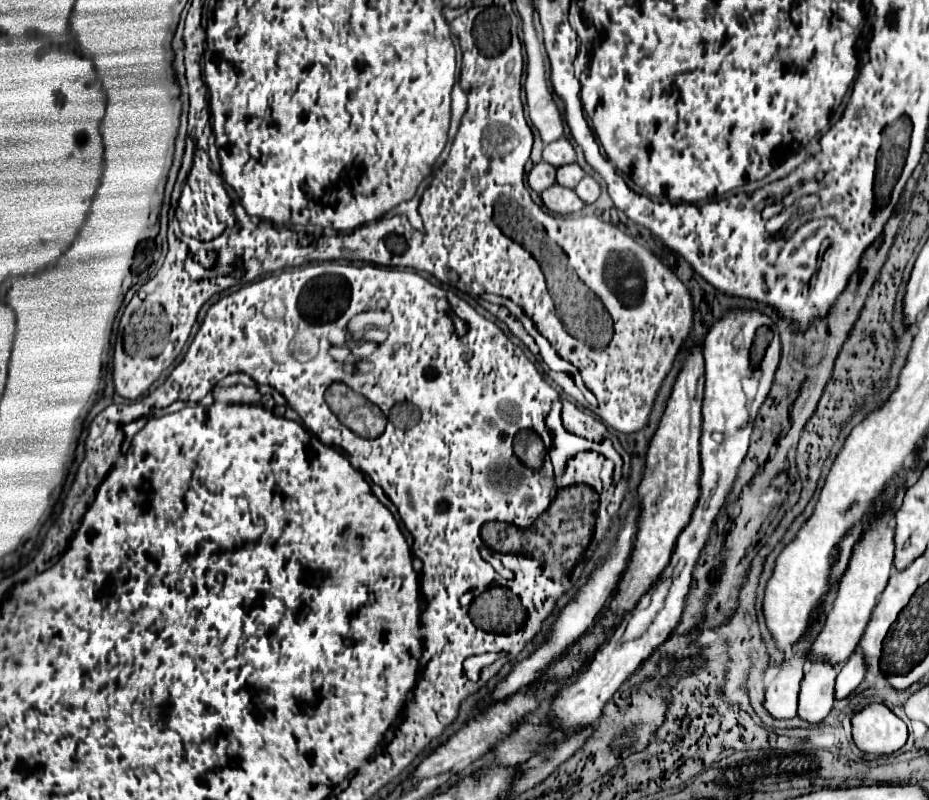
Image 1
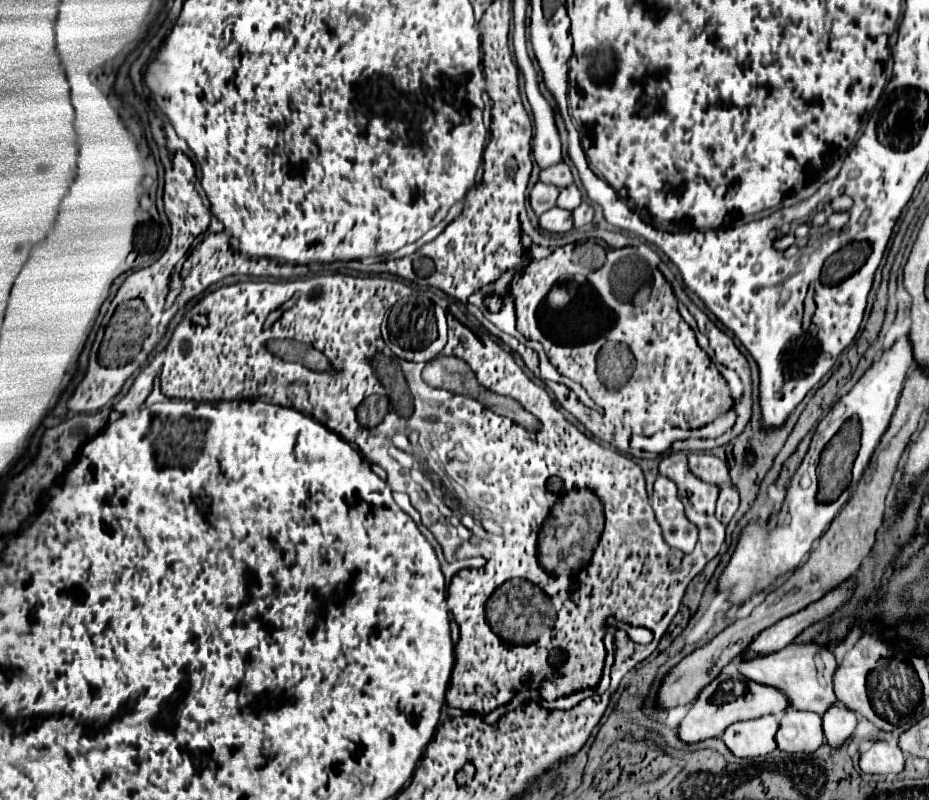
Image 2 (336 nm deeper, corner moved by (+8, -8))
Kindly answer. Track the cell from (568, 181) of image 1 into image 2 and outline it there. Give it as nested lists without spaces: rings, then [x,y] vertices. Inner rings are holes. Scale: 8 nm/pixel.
[[[569,185],[565,189],[559,189],[559,199],[557,199],[557,205],[561,209],[567,209],[567,211],[573,211],[577,205],[581,203],[581,193],[575,185]]]

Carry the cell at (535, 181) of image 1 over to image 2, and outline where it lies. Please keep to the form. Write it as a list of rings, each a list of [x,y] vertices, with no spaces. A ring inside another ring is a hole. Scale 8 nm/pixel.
[[[537,181],[535,187],[533,187],[531,193],[529,193],[529,203],[531,203],[535,215],[541,215],[541,213],[545,213],[547,209],[555,207],[557,193],[559,193],[559,189],[557,189],[555,185],[547,185],[547,183]]]

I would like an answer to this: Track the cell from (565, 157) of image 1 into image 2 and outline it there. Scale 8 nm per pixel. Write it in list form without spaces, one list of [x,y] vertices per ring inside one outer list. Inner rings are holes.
[[[563,161],[557,163],[557,165],[551,165],[551,167],[547,167],[547,169],[541,169],[539,179],[541,179],[543,183],[551,183],[551,185],[555,185],[555,187],[559,187],[559,189],[573,183],[573,175],[571,175],[567,163],[563,163]]]

